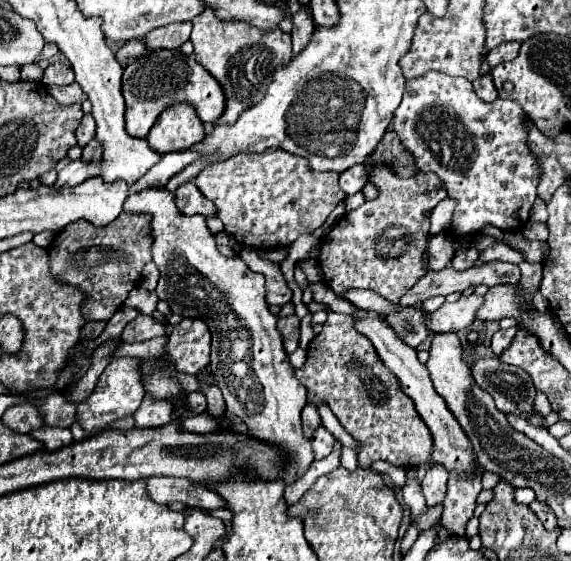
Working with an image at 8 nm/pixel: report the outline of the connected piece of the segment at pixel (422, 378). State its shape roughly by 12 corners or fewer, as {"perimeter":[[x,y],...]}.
{"perimeter":[[354,315],[356,329],[372,341],[382,363],[432,433],[428,465],[448,473],[476,473],[472,443],[426,365],[388,327],[382,315]]}

